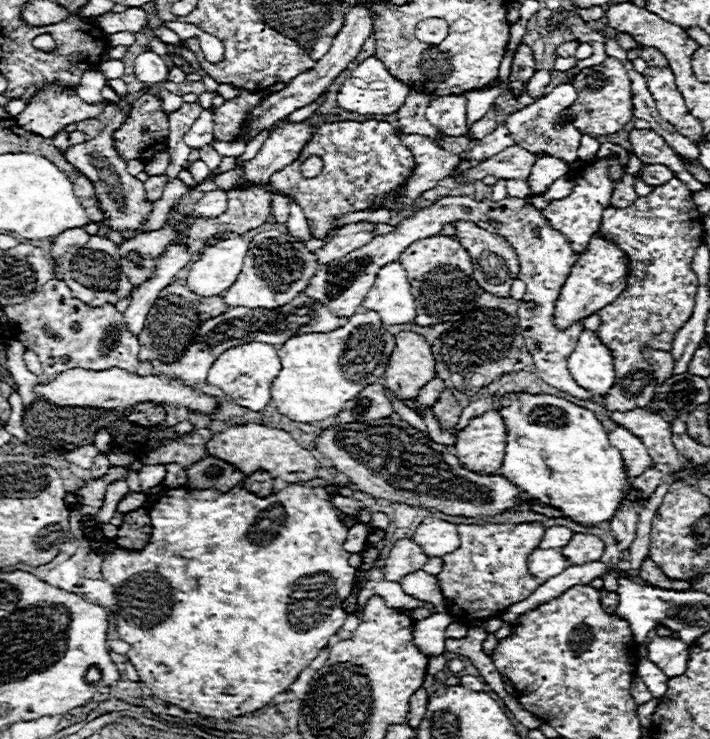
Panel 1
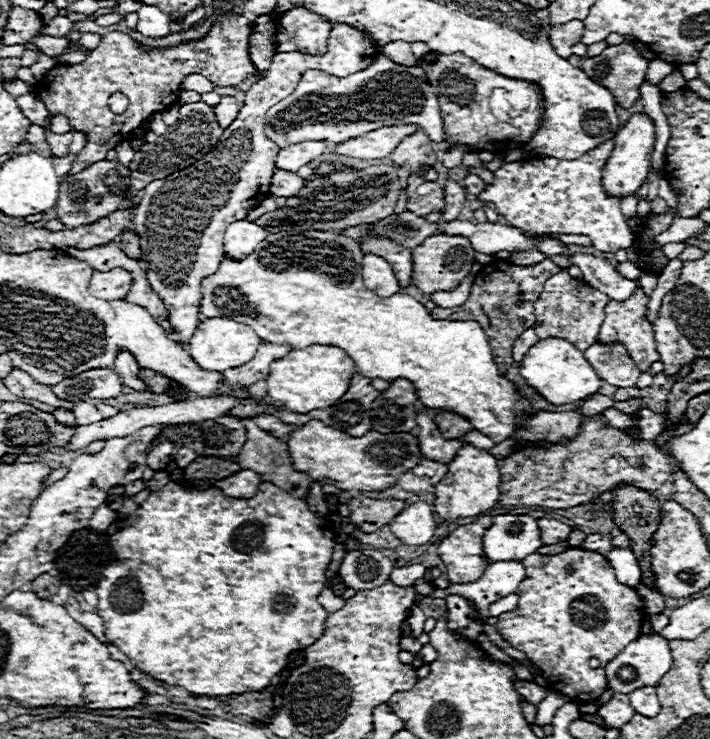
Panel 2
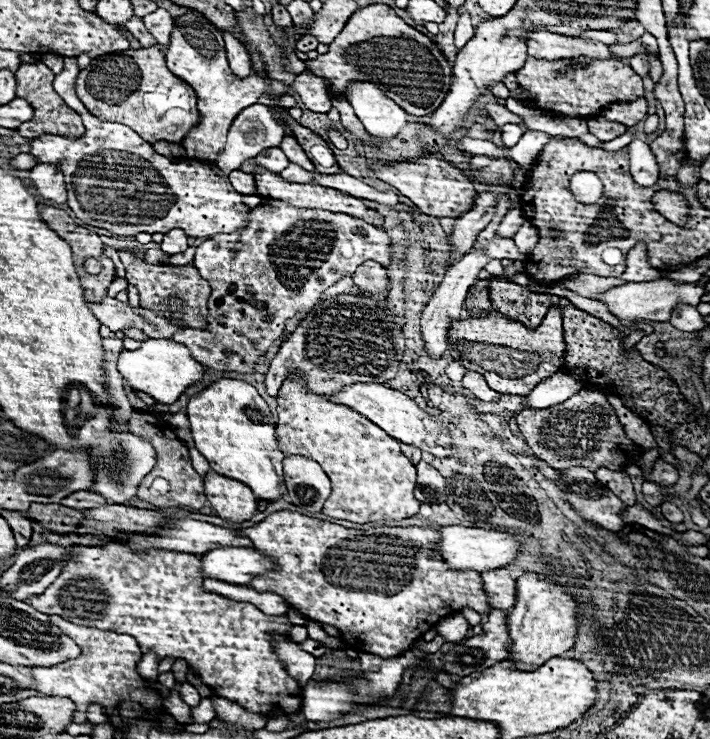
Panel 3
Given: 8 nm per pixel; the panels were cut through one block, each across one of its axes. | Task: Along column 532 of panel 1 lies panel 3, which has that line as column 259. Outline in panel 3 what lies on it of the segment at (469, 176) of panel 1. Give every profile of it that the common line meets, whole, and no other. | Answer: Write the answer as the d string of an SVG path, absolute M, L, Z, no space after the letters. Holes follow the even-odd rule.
M268 148L268 150L262 150L256 158L252 158L250 162L246 162L244 166L240 166L242 172L248 172L248 174L254 174L254 166L264 166L266 170L276 170L276 172L282 172L290 160L286 158L286 154L280 150L280 148Z

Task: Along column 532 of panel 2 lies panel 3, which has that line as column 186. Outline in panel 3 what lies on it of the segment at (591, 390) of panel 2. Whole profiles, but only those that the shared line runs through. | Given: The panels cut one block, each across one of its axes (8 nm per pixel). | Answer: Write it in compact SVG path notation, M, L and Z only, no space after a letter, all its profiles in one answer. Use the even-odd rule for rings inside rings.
M148 338L142 342L138 350L124 350L120 354L118 370L134 390L150 394L156 402L174 404L188 386L202 382L206 366L194 360L190 350L180 342L166 340L166 338Z

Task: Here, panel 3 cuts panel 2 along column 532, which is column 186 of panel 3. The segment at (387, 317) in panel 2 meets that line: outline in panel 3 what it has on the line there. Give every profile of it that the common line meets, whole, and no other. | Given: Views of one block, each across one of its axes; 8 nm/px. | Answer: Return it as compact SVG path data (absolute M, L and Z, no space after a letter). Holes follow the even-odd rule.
M222 378L192 396L186 414L196 448L210 462L214 472L244 482L260 500L274 502L286 494L282 472L282 460L286 456L278 448L270 406L254 386L242 380Z

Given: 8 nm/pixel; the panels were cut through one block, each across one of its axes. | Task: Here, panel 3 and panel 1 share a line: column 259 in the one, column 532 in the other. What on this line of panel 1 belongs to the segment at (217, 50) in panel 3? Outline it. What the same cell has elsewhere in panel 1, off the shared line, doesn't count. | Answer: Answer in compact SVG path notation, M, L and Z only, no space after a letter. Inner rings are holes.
M536 70L534 76L526 84L526 94L532 96L534 100L540 100L546 94L546 88L548 88L550 80L552 80L552 72L550 70Z

